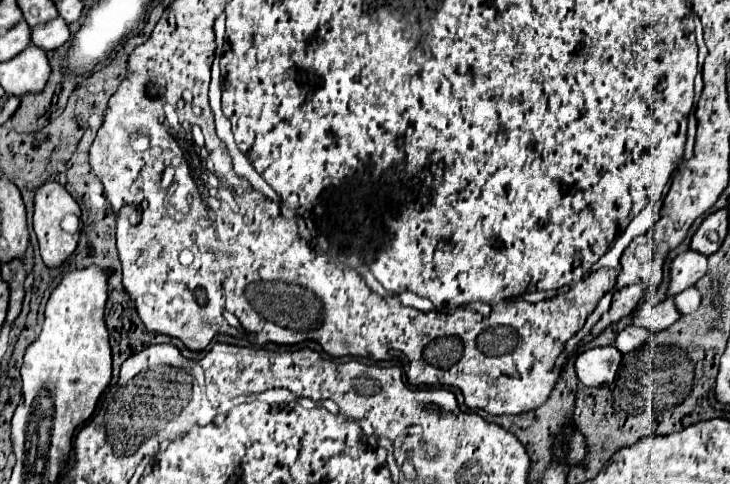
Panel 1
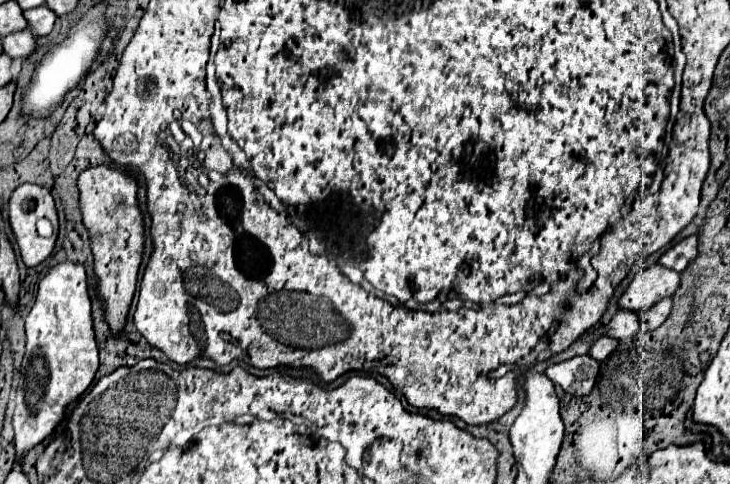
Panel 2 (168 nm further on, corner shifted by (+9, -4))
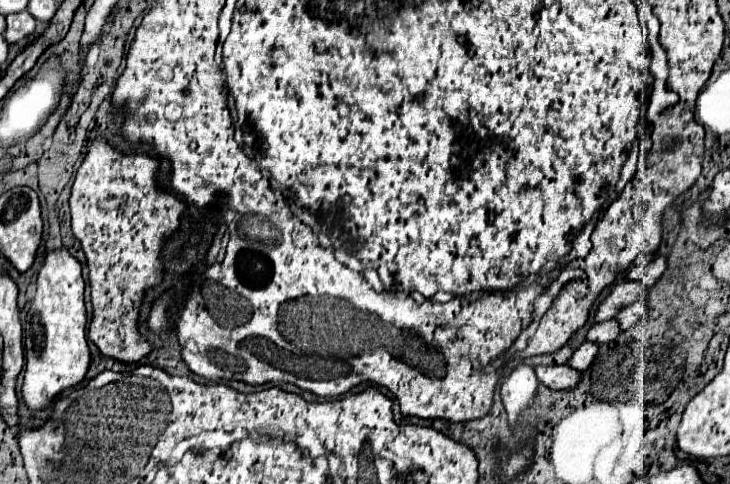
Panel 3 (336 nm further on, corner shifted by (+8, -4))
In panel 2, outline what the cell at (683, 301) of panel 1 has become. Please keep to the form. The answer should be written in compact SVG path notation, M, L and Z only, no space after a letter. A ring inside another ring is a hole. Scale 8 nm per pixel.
M663 298L661 302L657 302L655 306L651 306L649 310L645 310L641 314L641 322L643 322L643 328L647 330L655 330L657 326L661 326L669 314L673 310L673 298Z

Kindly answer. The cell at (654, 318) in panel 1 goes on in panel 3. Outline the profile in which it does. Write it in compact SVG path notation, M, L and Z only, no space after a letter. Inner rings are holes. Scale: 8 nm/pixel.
M606 320L606 322L598 322L598 324L594 324L594 326L588 330L586 340L588 340L588 342L604 344L604 342L612 342L618 334L620 334L618 322L616 322L616 320Z

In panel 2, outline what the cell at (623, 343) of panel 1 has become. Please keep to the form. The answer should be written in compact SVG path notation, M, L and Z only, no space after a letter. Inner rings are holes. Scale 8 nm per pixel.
M601 336L593 346L591 346L591 352L589 352L589 356L593 356L595 360L599 360L599 362L603 362L615 348L617 348L617 344L619 344L619 340L617 338L609 338L609 336Z

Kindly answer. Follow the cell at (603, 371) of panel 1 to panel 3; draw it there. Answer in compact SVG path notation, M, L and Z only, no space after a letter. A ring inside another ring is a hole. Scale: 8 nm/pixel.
M568 364L562 366L536 366L534 368L538 380L550 388L550 390L566 390L566 388L574 388L580 380L580 372L572 370Z

